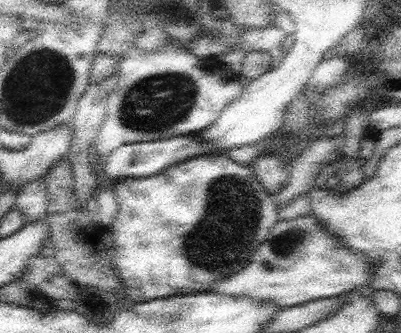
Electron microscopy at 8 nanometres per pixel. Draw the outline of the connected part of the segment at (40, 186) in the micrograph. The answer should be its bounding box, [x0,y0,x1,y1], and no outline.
[16,178,48,224]

